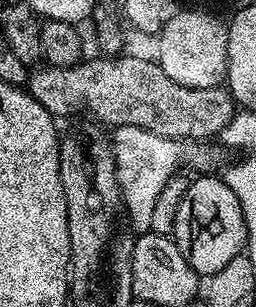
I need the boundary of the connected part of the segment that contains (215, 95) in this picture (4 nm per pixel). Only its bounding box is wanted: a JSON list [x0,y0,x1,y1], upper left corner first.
[26,53,238,140]

